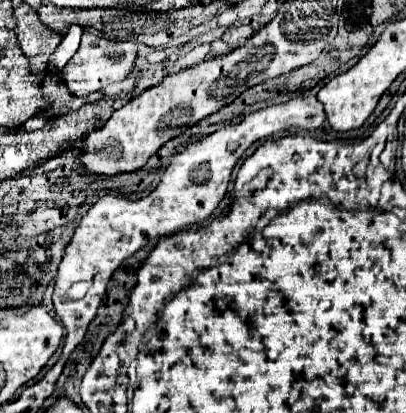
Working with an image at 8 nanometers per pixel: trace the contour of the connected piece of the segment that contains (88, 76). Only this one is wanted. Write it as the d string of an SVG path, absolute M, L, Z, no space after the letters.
M84 32L80 48L70 58L70 62L64 66L62 76L64 76L64 82L66 82L68 90L74 96L86 98L90 92L96 92L110 82L124 80L130 74L130 70L134 66L134 60L136 60L136 44L134 42L114 42L114 40L98 38L90 32Z

